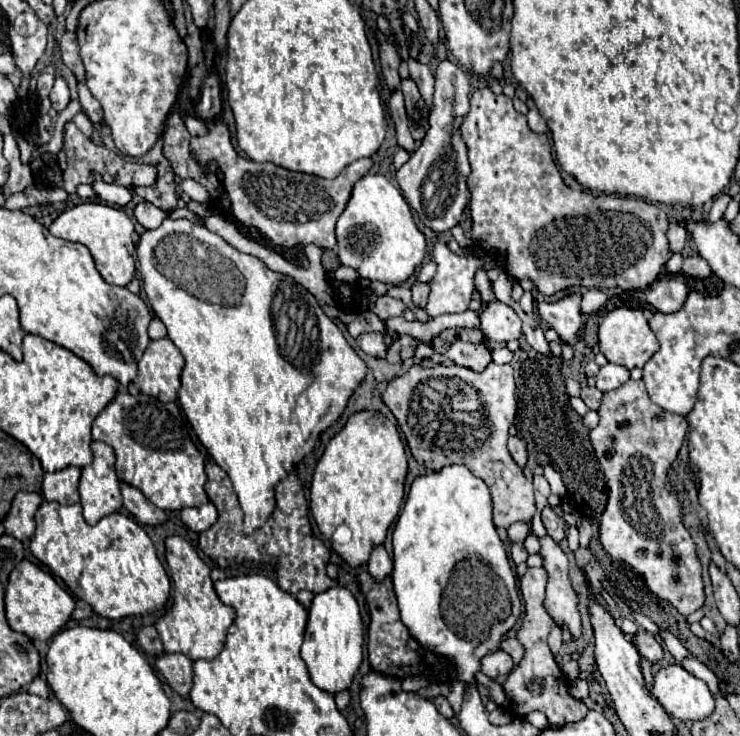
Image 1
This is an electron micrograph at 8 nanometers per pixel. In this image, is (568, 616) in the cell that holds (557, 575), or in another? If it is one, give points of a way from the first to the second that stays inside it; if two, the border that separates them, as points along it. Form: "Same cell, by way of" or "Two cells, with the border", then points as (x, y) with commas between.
Same cell, by way of (570, 596)

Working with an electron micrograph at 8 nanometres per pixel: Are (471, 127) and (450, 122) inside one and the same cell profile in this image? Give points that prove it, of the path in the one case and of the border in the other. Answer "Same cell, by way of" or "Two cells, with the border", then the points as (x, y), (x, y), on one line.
Two cells, with the border (467, 182), (471, 166), (467, 146), (461, 137), (460, 126), (464, 121), (465, 115), (468, 115), (469, 99), (472, 92)

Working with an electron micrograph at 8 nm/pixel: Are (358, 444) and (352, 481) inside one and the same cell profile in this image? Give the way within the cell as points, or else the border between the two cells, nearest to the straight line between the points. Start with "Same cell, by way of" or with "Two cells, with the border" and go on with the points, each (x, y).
Same cell, by way of (360, 465)

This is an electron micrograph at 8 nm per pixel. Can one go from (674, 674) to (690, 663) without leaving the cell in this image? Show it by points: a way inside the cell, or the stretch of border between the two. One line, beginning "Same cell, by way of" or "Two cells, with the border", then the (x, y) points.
Two cells, with the border (681, 663), (684, 670), (703, 680), (715, 697)

